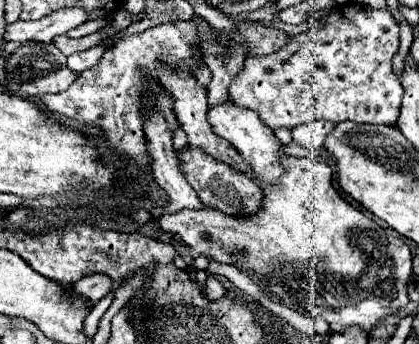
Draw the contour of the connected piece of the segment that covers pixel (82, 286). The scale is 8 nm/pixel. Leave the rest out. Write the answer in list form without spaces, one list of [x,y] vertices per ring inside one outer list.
[[[86,276],[74,286],[74,294],[86,298],[88,304],[98,304],[112,290],[112,280],[108,276]]]

